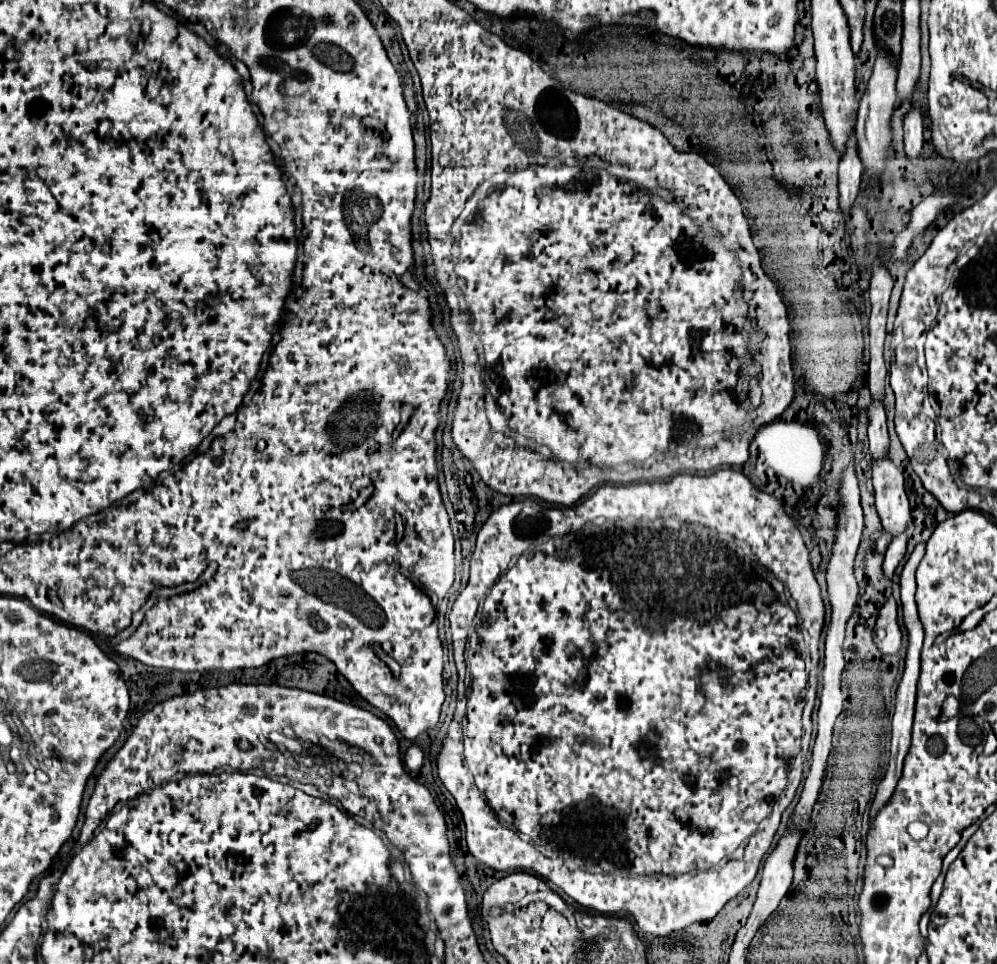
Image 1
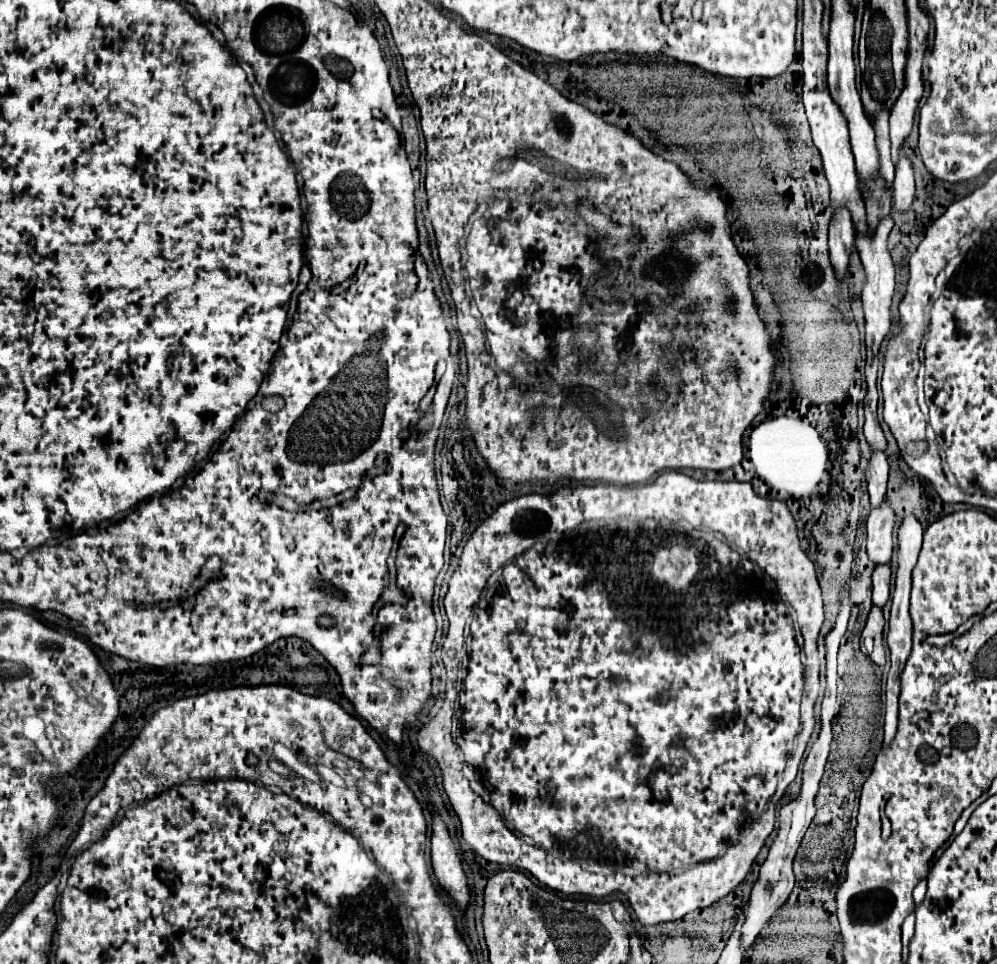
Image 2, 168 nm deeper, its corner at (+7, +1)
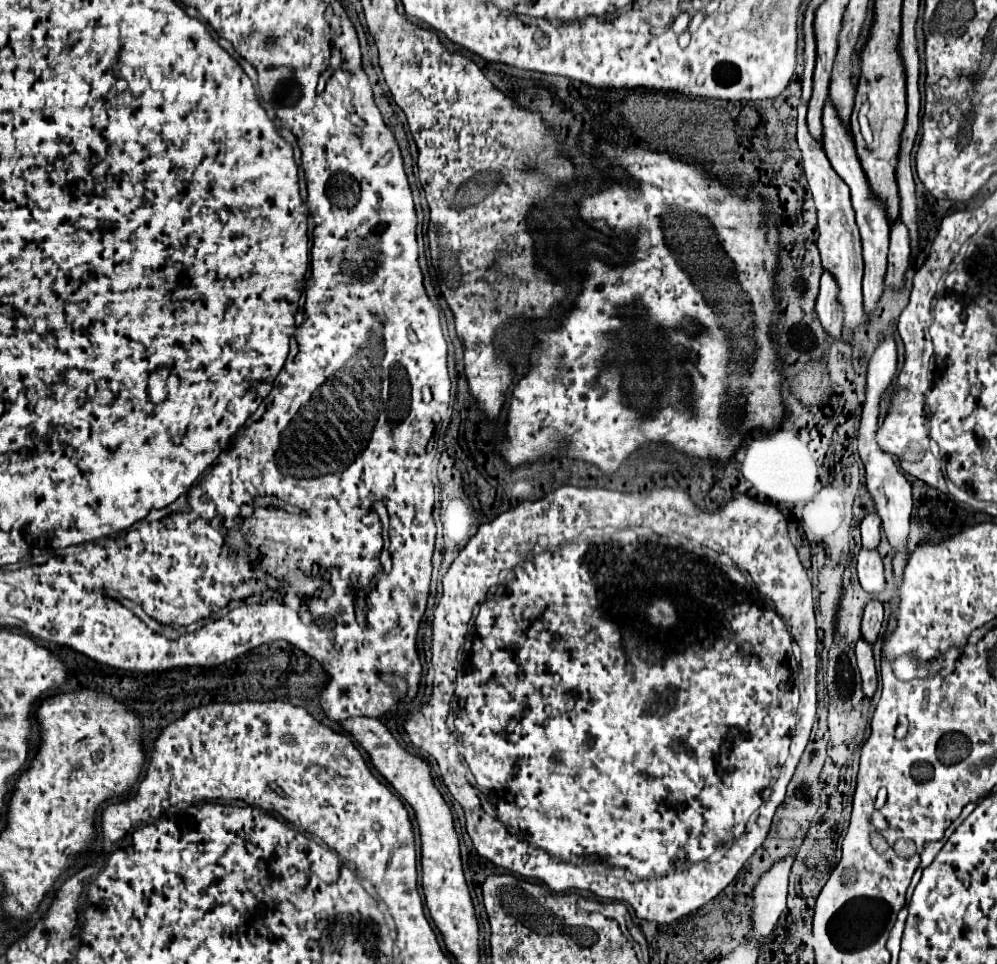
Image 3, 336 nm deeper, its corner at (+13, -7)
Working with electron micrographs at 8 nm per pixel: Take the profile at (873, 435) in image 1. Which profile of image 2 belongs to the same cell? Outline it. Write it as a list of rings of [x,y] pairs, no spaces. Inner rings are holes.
[[[872,453],[868,463],[868,493],[870,493],[870,507],[880,507],[886,499],[886,483],[888,483],[888,459]]]

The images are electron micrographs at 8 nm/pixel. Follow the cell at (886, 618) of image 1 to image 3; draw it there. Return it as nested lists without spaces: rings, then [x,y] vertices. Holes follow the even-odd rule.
[[[858,639],[856,643],[856,659],[858,659],[858,669],[862,675],[862,689],[866,693],[866,697],[872,697],[876,691],[876,665],[874,665],[874,657],[872,657],[872,645],[866,639]]]

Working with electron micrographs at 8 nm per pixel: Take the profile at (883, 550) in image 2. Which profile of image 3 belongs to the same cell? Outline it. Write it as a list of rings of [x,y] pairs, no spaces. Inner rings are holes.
[[[862,549],[858,553],[858,579],[860,579],[860,585],[872,595],[884,589],[886,579],[884,579],[884,567],[878,551]]]

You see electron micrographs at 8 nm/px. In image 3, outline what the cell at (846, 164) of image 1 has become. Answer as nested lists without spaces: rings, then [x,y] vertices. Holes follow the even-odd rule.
[[[824,271],[822,281],[820,281],[820,295],[818,295],[818,301],[816,301],[816,313],[820,317],[822,327],[832,337],[840,337],[842,319],[844,319],[844,309],[840,307],[840,301],[836,299],[838,289],[840,287],[836,287],[836,279],[832,279],[832,273]]]

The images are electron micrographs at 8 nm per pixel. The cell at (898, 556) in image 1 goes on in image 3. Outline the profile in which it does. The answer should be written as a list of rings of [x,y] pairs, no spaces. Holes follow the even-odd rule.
[[[878,599],[868,601],[866,609],[864,609],[864,617],[862,617],[862,635],[868,643],[874,643],[880,635],[880,627],[882,627],[882,617],[884,617],[884,607]]]

